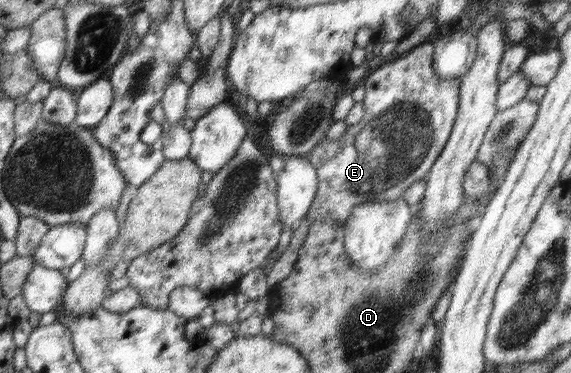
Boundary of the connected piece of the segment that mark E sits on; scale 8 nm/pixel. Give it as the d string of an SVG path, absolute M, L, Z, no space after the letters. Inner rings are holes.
M425 41L425 44L419 45L400 56L379 61L375 64L373 70L366 74L365 82L363 82L365 96L362 100L364 115L361 117L361 120L347 127L347 130L343 133L342 139L334 141L333 139L323 138L310 154L305 156L316 168L318 178L316 195L311 203L310 211L308 212L309 223L312 224L313 221L322 214L332 214L332 218L338 220L339 224L343 227L346 220L349 220L352 215L352 208L355 208L358 204L367 204L368 200L399 200L403 198L405 190L407 190L413 182L426 178L430 168L433 166L435 160L437 160L439 153L443 150L447 139L450 137L460 103L460 79L443 80L436 76L433 66L433 48L434 44L432 42Z

